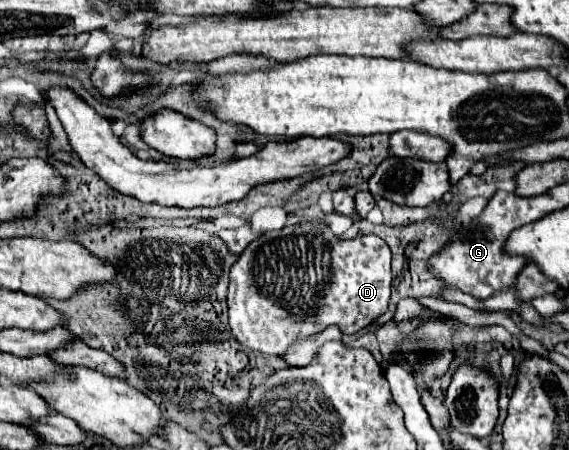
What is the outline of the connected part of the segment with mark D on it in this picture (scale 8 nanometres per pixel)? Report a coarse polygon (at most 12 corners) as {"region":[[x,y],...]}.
{"region":[[322,221],[268,231],[230,269],[228,321],[284,355],[386,313],[390,251]]}

